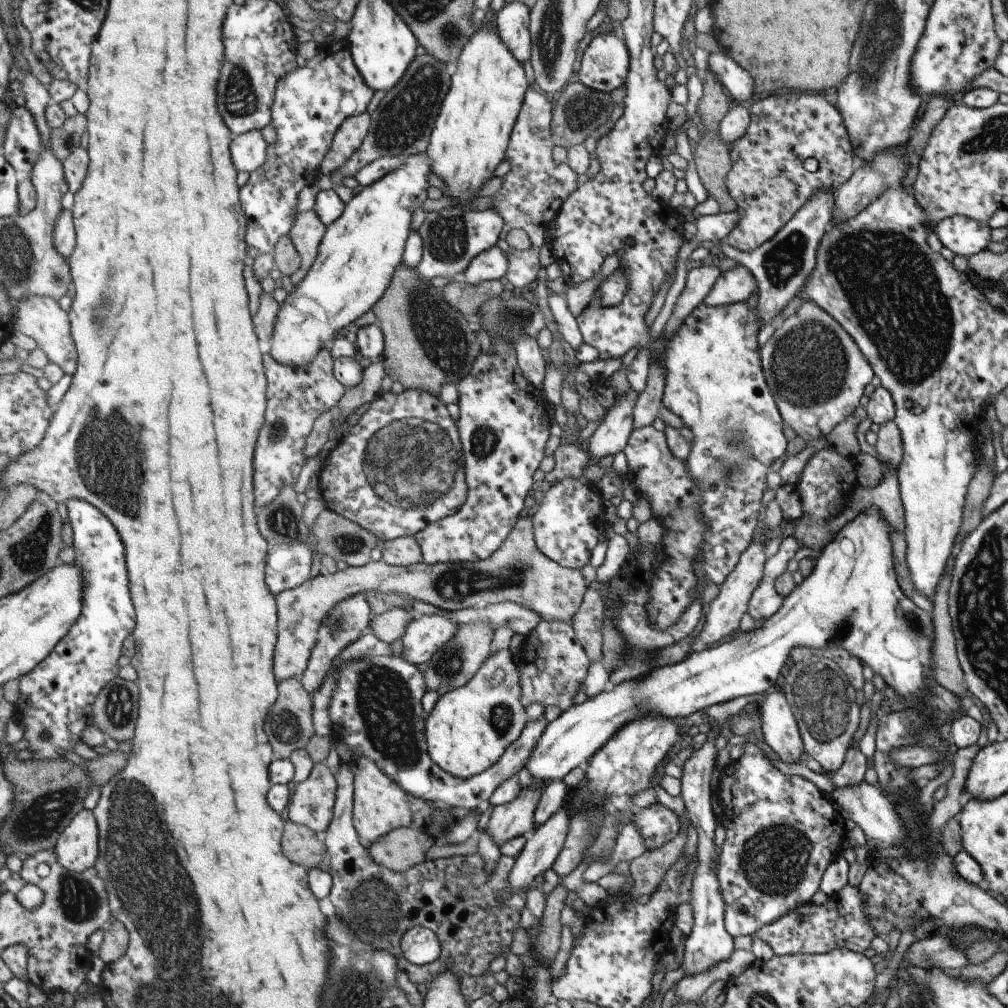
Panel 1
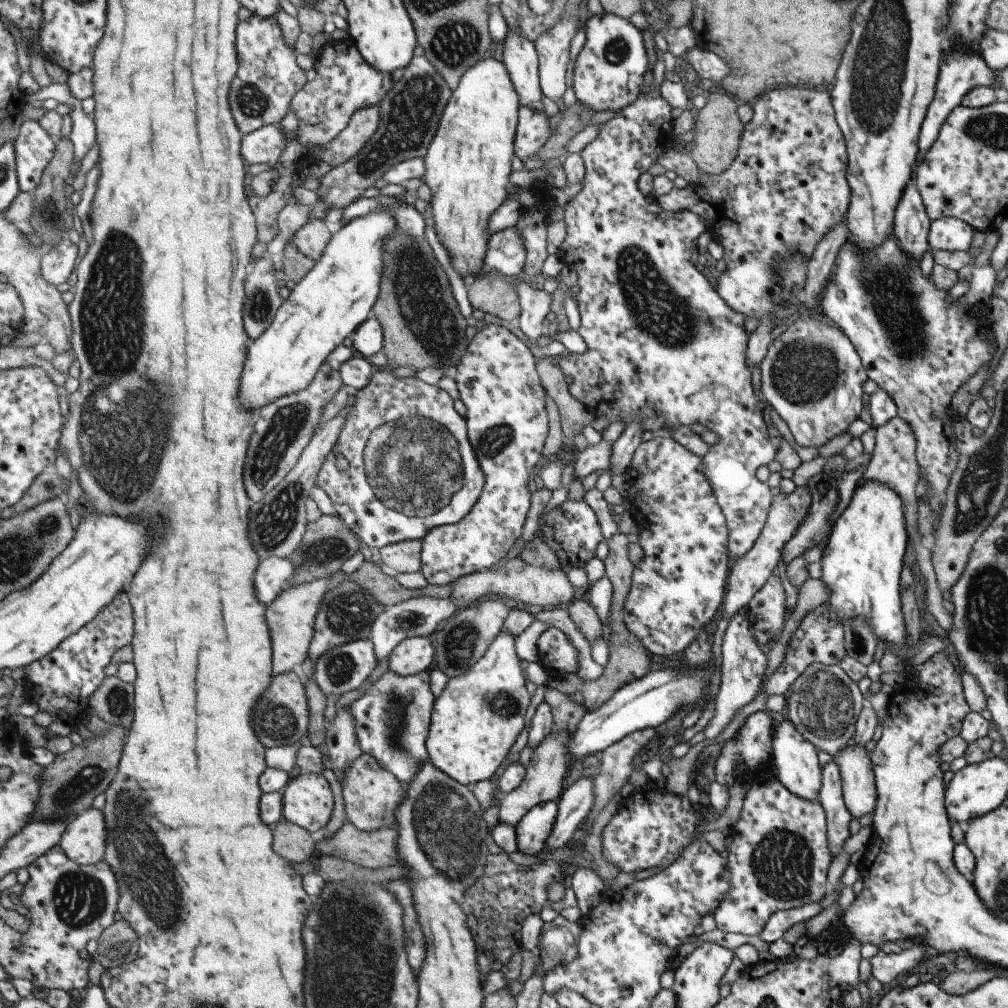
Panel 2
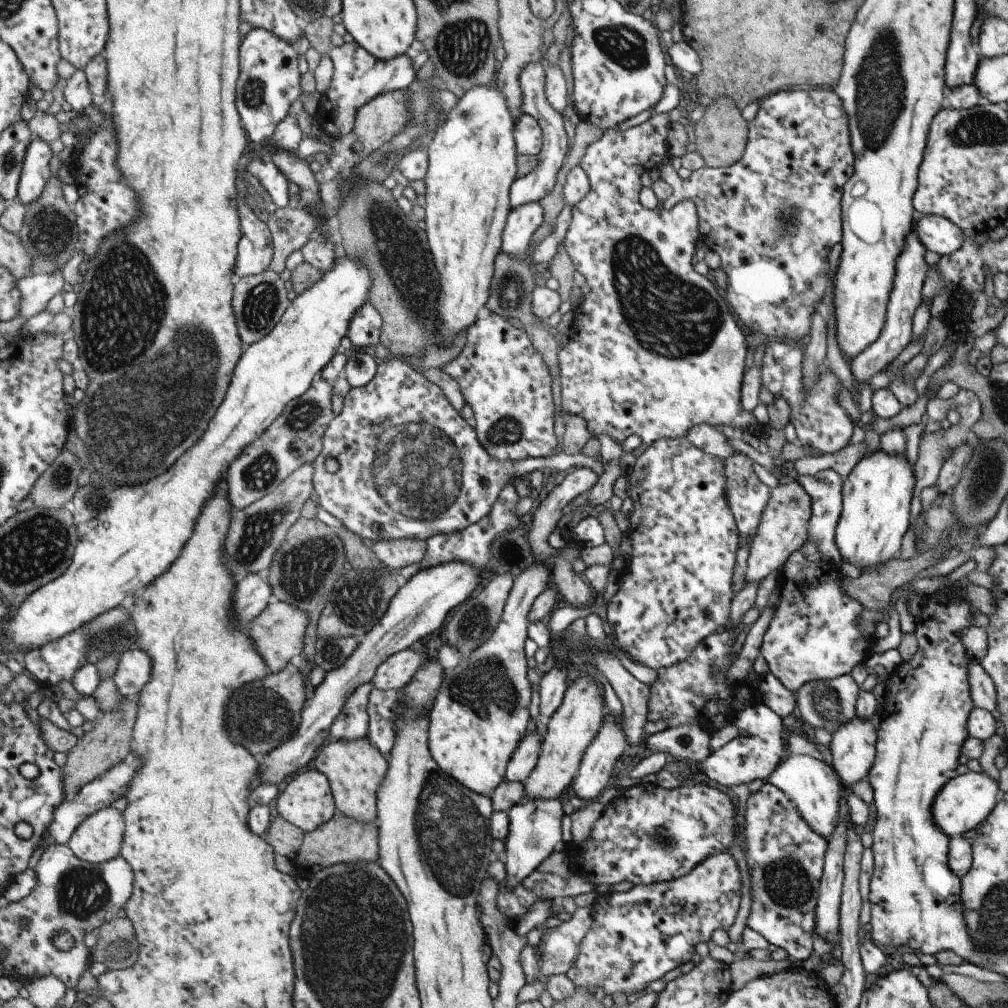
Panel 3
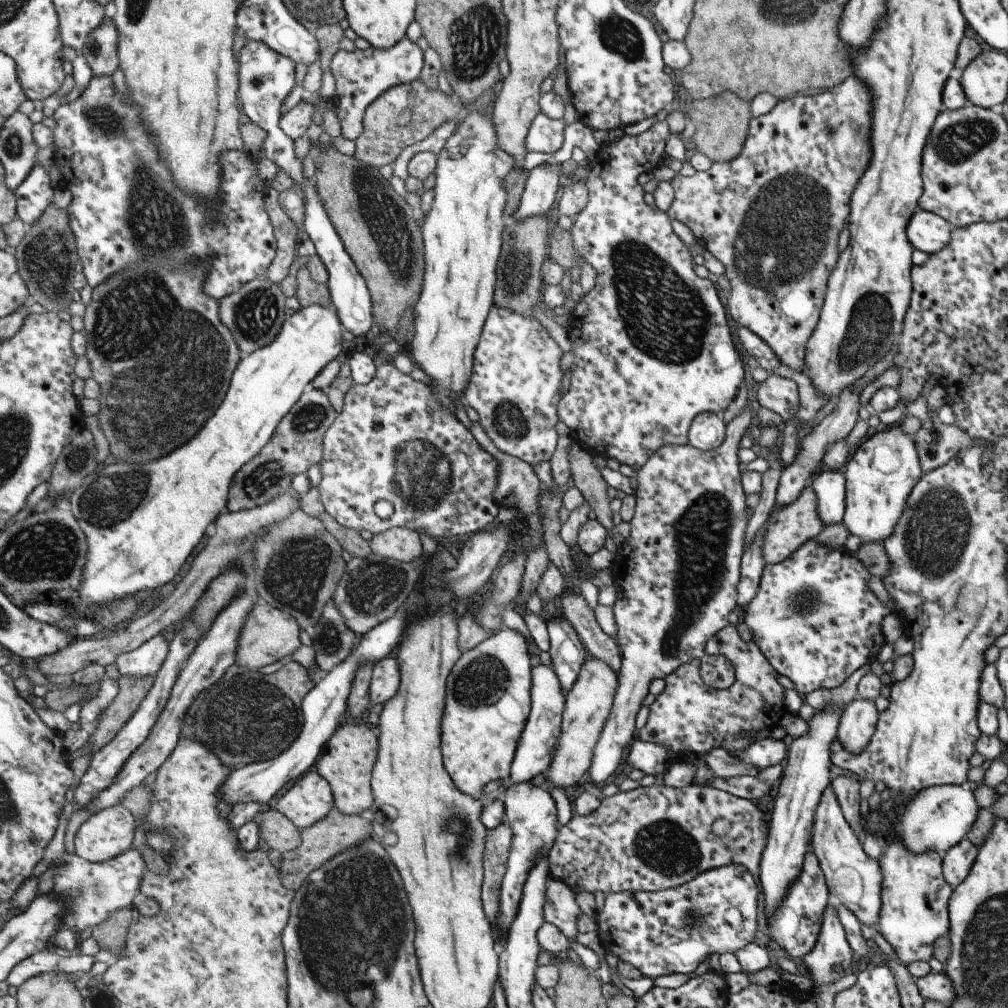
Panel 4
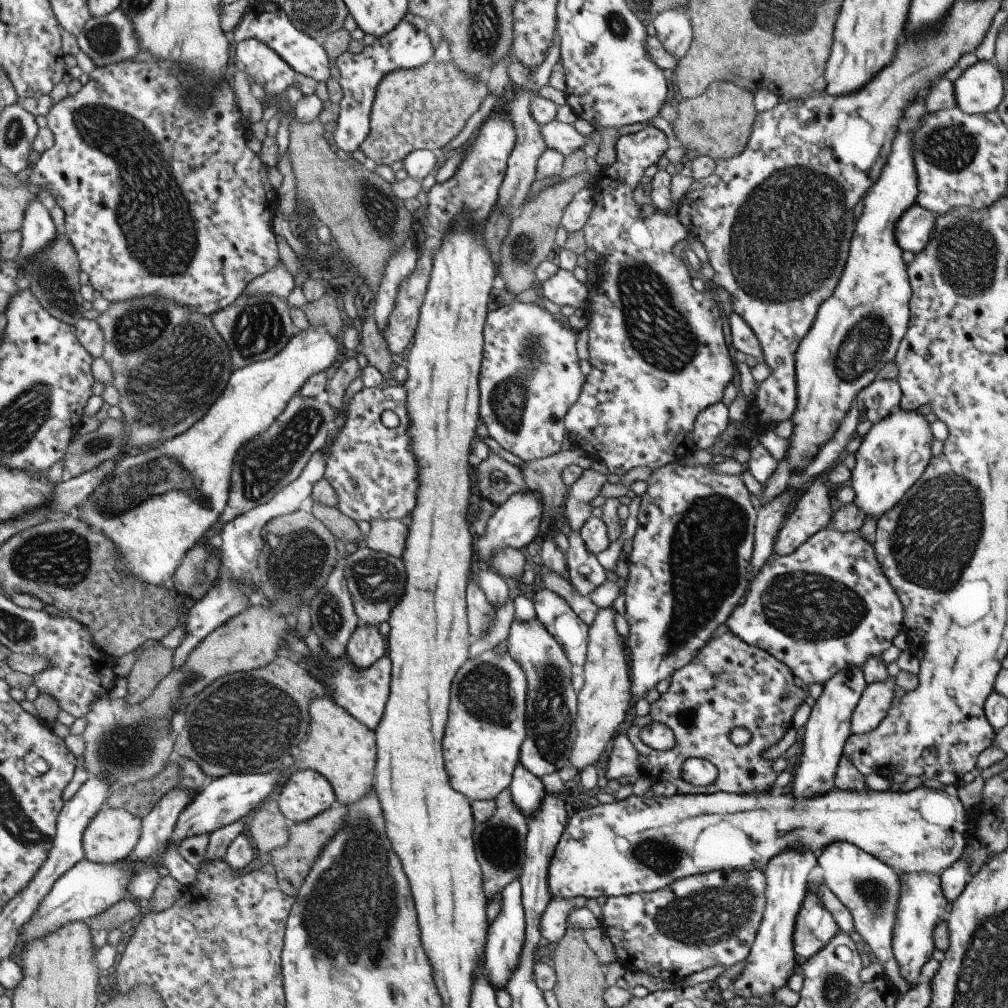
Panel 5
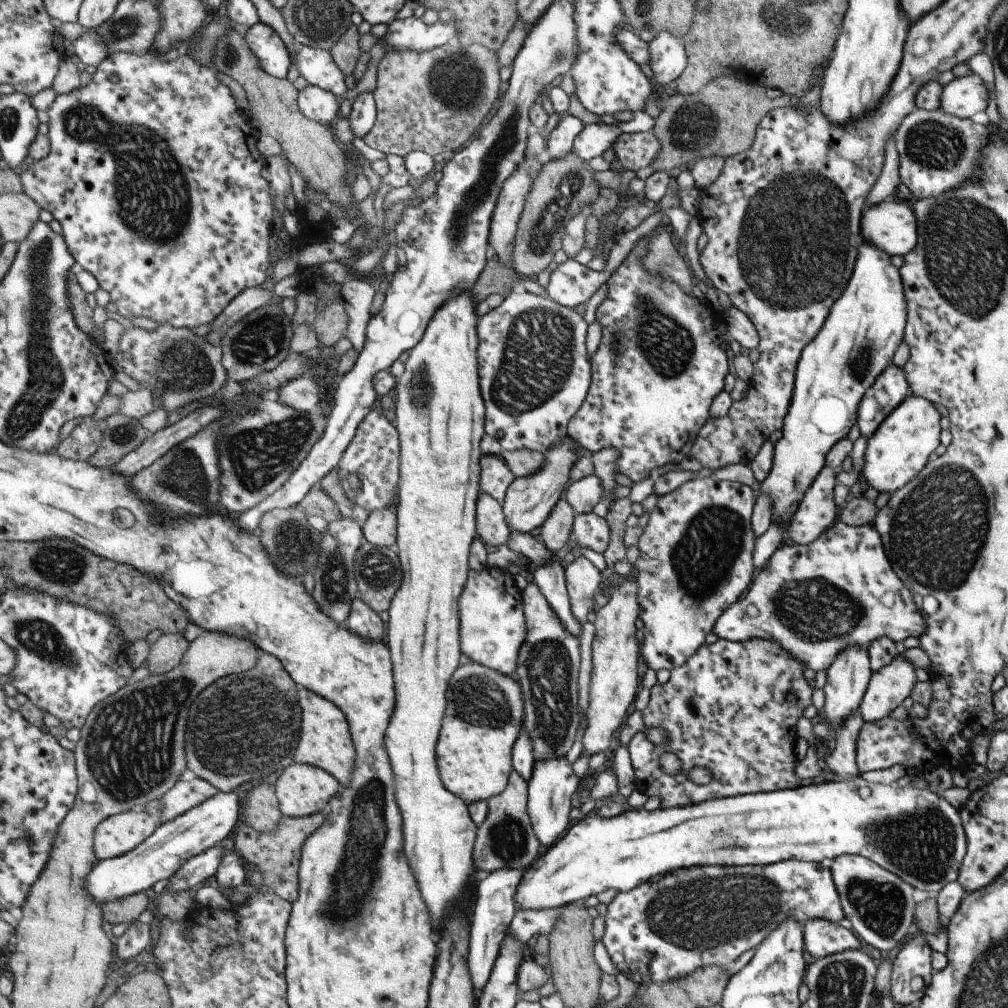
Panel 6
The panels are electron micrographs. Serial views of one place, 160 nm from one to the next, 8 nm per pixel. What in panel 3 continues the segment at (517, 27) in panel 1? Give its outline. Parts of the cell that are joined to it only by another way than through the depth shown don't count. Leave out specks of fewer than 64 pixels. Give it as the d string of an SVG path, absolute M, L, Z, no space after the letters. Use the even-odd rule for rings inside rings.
M531 63L522 72L521 82L524 92L522 109L534 116L541 123L544 130L544 145L538 154L538 165L523 178L517 179L511 189L510 199L513 207L518 207L545 198L554 188L562 170L567 169L569 162L569 138L565 132L564 116L554 109L546 95L546 64Z

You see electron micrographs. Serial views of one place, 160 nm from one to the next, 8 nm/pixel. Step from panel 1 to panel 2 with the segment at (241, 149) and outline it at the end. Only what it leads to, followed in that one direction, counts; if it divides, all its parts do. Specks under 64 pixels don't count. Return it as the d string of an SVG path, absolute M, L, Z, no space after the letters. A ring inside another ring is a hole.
M273 123L244 135L242 152L247 165L277 164L289 146L291 138L285 134L280 123Z

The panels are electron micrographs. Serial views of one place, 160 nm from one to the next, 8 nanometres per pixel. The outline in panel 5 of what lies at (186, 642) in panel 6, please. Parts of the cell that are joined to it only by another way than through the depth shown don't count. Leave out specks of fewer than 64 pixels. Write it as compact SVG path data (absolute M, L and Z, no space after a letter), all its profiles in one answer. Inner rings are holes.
M161 642L144 649L127 676L126 699L136 706L138 702L145 701L159 683L175 670L175 657L176 649L167 648Z

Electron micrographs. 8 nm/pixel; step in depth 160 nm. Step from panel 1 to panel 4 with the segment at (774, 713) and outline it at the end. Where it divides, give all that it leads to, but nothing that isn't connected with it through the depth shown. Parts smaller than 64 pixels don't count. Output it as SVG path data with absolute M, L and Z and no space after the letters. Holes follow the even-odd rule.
M830 784L823 791L814 812L810 851L816 856L824 876L828 894L841 903L860 924L877 929L879 918L882 874L877 860L871 859L861 849L856 834L849 828L840 811L839 803L831 792Z

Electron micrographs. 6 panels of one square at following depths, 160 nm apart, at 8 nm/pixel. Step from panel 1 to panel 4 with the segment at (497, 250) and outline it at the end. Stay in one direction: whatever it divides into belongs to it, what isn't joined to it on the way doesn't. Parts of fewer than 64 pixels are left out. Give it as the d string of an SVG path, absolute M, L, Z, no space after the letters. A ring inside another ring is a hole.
M541 163L533 167L526 180L520 207L512 221L547 215L547 210L551 210L551 206L557 202L557 190L563 182L561 177L561 163Z

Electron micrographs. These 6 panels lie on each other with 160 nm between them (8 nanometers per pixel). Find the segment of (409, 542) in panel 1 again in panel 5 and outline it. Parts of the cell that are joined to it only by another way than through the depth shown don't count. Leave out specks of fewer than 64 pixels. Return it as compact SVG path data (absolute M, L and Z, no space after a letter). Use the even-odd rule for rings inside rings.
M379 519L370 523L371 529L365 538L364 545L379 552L403 558L405 552L405 540L409 526L405 520Z

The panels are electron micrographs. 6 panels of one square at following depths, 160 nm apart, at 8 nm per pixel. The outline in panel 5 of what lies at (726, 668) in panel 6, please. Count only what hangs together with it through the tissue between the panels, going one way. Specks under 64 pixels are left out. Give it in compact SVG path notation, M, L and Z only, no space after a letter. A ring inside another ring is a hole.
M727 631L721 636L711 637L698 653L685 666L671 674L671 681L665 693L661 693L656 701L649 705L645 716L636 716L631 720L626 735L637 751L637 760L640 764L641 774L648 777L650 783L657 781L670 782L676 788L677 795L694 795L709 793L765 793L775 782L777 774L771 766L771 761L762 754L783 738L785 731L792 726L792 716L795 709L803 704L807 695L804 687L793 685L794 674L773 658L763 649L748 645ZM649 722L665 724L673 733L675 746L668 751L656 751L645 746L640 741L639 731ZM733 728L745 728L750 738L742 746L736 746L729 741L729 733ZM697 757L708 760L717 769L715 780L706 787L696 787L681 780L680 770L684 760Z

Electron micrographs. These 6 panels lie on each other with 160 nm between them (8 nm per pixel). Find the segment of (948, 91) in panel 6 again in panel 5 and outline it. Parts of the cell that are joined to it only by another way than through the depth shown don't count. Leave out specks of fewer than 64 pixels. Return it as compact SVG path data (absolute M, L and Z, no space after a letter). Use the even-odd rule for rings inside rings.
M992 60L976 62L952 82L956 107L968 115L992 113L1003 96L1002 84Z

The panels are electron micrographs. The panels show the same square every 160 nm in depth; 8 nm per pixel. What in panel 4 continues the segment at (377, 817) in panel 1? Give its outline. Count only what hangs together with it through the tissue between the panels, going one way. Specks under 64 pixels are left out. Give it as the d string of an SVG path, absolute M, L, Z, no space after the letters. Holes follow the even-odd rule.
M366 721L361 724L347 722L339 725L327 741L322 755L316 762L316 770L331 783L336 807L341 812L358 815L374 805L372 777L374 766L378 762L378 748L377 731Z

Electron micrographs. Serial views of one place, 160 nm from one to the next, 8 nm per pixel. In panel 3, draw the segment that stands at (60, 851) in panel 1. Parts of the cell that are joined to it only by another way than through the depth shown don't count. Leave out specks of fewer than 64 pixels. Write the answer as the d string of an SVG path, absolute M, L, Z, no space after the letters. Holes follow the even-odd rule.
M107 807L88 816L73 833L68 845L80 859L102 864L120 856L125 840L124 812Z

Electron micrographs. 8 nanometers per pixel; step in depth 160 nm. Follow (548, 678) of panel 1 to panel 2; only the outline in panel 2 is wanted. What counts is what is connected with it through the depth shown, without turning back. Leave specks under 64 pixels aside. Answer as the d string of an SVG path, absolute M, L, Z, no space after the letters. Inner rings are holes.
M551 627L541 635L538 643L540 663L545 666L548 677L569 677L581 665L578 648L565 631Z

